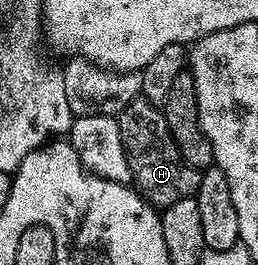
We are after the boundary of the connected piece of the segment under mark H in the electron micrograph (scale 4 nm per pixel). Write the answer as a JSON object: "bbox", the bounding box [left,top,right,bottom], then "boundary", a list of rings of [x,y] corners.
{"bbox":[117,96,200,208],"boundary":[[[140,96],[117,115],[117,121],[121,148],[125,148],[125,160],[129,160],[131,182],[148,206],[162,208],[194,196],[199,187],[200,171],[194,170],[181,156],[160,107]]]}

